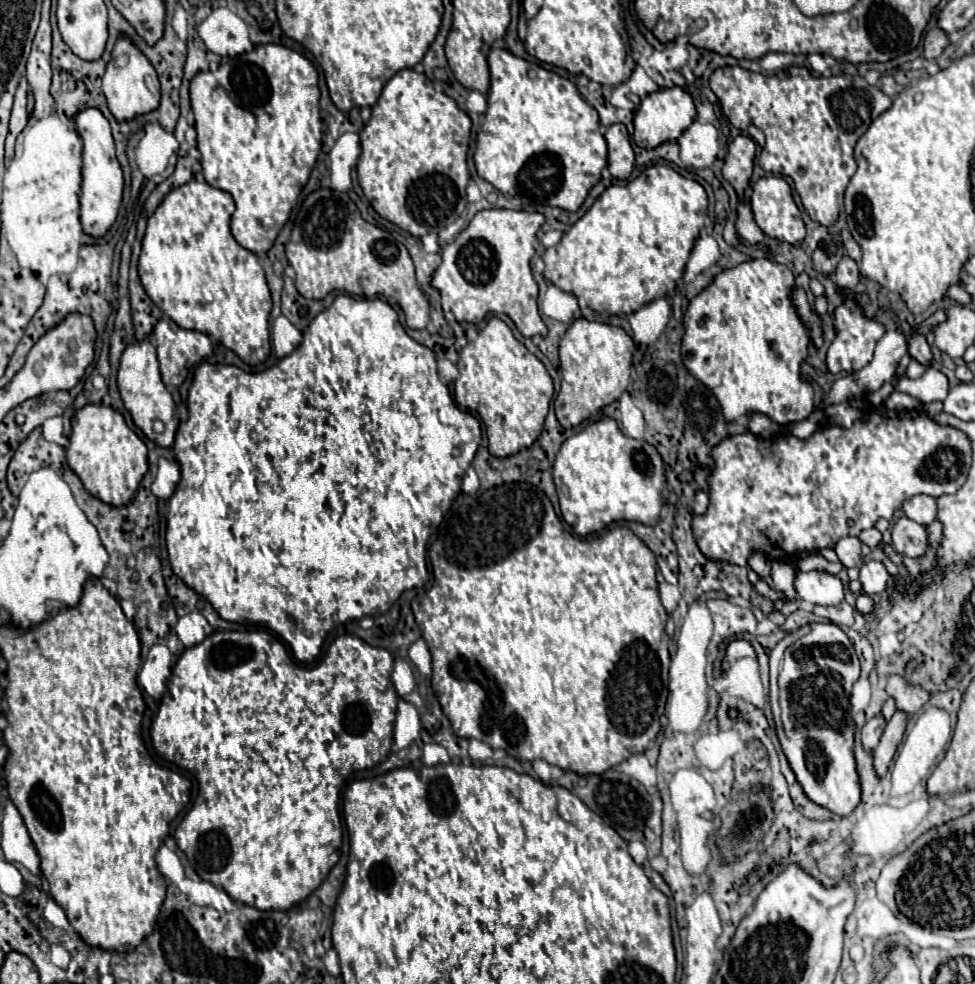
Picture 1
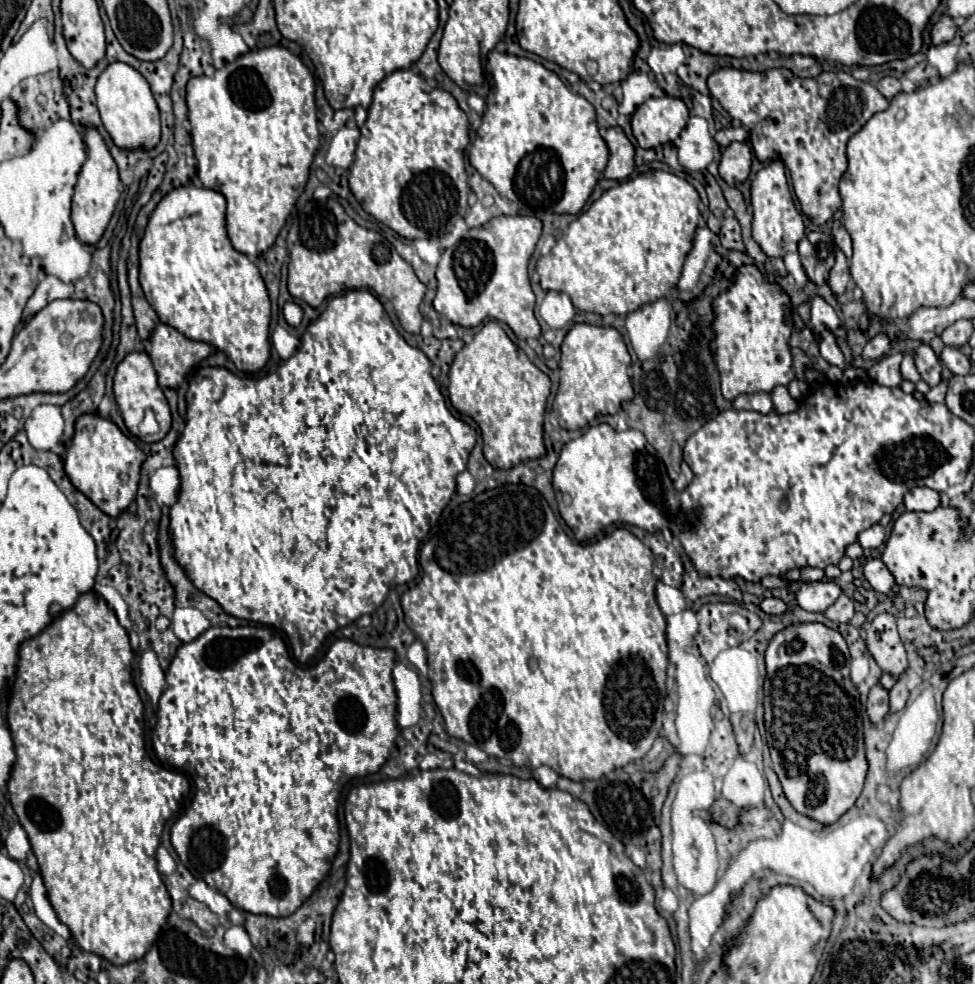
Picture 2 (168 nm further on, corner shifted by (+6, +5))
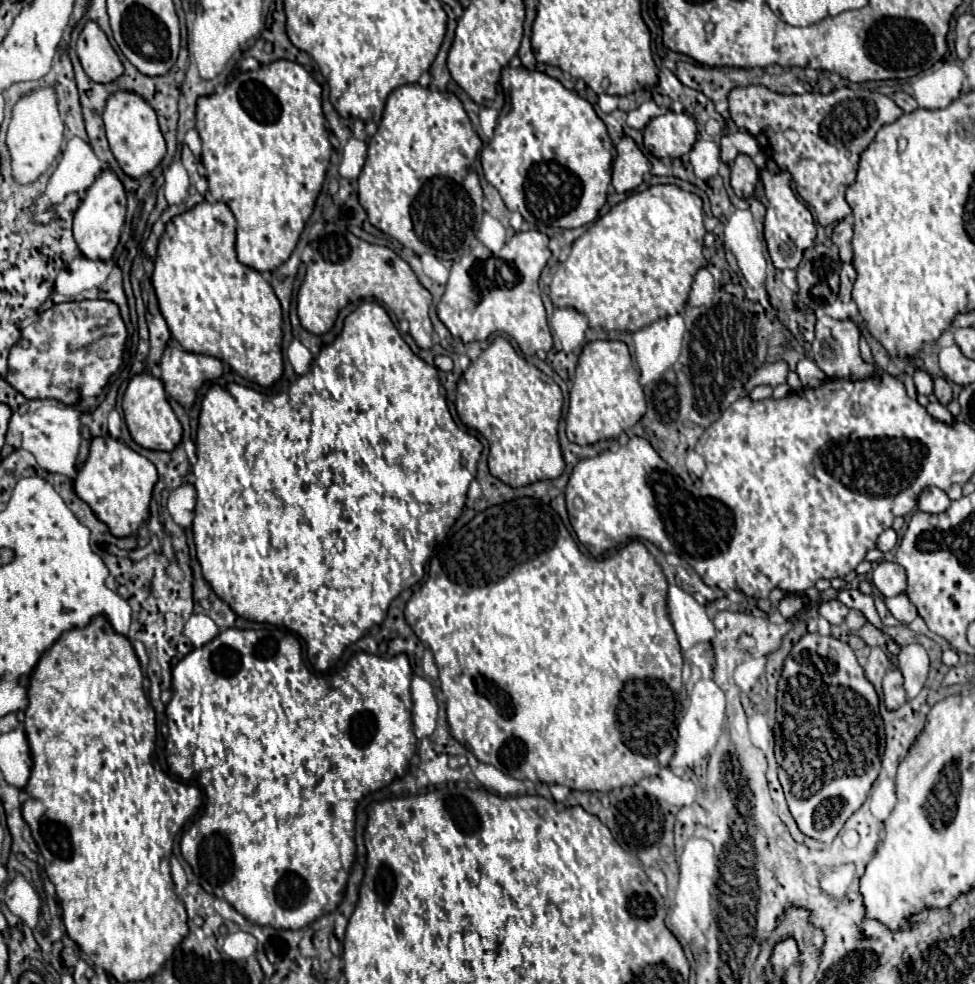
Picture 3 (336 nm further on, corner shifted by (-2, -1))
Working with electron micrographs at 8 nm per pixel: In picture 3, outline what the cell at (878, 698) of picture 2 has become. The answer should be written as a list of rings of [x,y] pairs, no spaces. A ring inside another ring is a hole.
[[[890,668],[884,676],[884,702],[890,710],[894,710],[896,706],[902,706],[906,702],[906,690],[904,690],[904,680],[898,668]]]

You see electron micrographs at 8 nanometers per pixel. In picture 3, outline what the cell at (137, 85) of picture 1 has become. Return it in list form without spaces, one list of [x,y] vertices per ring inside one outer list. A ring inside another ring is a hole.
[[[128,92],[112,94],[112,98],[106,102],[104,126],[106,126],[110,150],[126,176],[138,180],[150,174],[162,162],[166,154],[166,142],[164,136],[160,134],[156,112],[148,106],[148,102],[144,102],[144,98],[136,98],[136,94],[128,94]]]

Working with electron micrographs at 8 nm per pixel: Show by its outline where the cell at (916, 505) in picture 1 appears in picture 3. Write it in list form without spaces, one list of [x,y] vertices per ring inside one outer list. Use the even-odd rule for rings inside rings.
[[[926,488],[920,492],[918,498],[918,510],[928,512],[928,514],[942,514],[950,506],[950,498],[944,490],[940,488]]]

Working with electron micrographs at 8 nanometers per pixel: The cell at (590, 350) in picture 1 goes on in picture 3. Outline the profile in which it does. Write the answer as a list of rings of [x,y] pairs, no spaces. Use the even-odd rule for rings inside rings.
[[[596,340],[586,344],[580,354],[576,374],[572,380],[572,390],[570,390],[570,412],[566,418],[568,438],[580,446],[586,446],[586,444],[596,444],[600,440],[618,438],[622,432],[628,432],[634,424],[638,424],[646,412],[646,398],[638,378],[640,378],[640,372],[634,370],[628,346],[624,342]]]

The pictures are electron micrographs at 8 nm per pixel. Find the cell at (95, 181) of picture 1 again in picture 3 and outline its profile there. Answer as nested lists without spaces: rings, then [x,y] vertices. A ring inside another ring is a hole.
[[[102,170],[102,174],[96,178],[96,182],[86,190],[86,198],[80,202],[80,206],[74,214],[72,232],[74,232],[74,240],[78,244],[78,250],[90,260],[110,260],[114,254],[114,248],[118,246],[118,240],[120,240],[124,216],[126,216],[124,188],[114,172]]]

